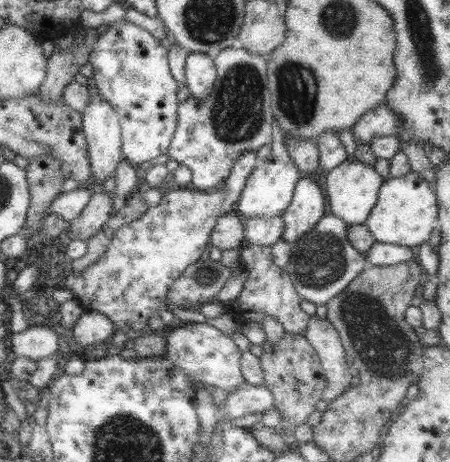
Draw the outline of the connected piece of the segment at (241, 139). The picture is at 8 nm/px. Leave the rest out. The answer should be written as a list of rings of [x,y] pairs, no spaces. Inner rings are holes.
[[[241,46],[239,49],[224,48],[213,57],[213,61],[217,68],[213,92],[207,98],[189,97],[179,105],[175,134],[166,154],[192,172],[192,184],[200,191],[212,191],[222,185],[235,161],[245,152],[257,151],[266,144],[272,144],[273,115],[266,76],[268,60]]]

